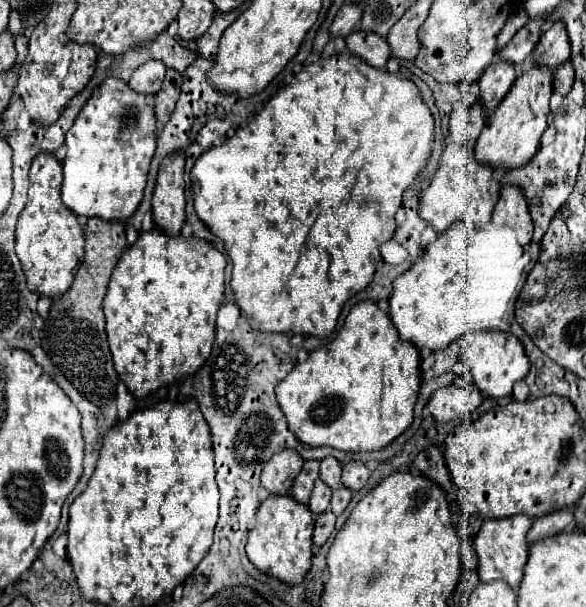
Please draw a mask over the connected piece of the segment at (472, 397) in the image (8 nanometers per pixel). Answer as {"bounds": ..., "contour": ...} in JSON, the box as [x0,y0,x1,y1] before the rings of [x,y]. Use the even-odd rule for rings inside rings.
{"bounds":[427,384,483,422],"contour":[[[451,384],[435,390],[429,398],[427,408],[437,422],[449,422],[471,414],[481,402],[483,402],[483,394],[475,390],[475,384],[467,384],[467,386]]]}

